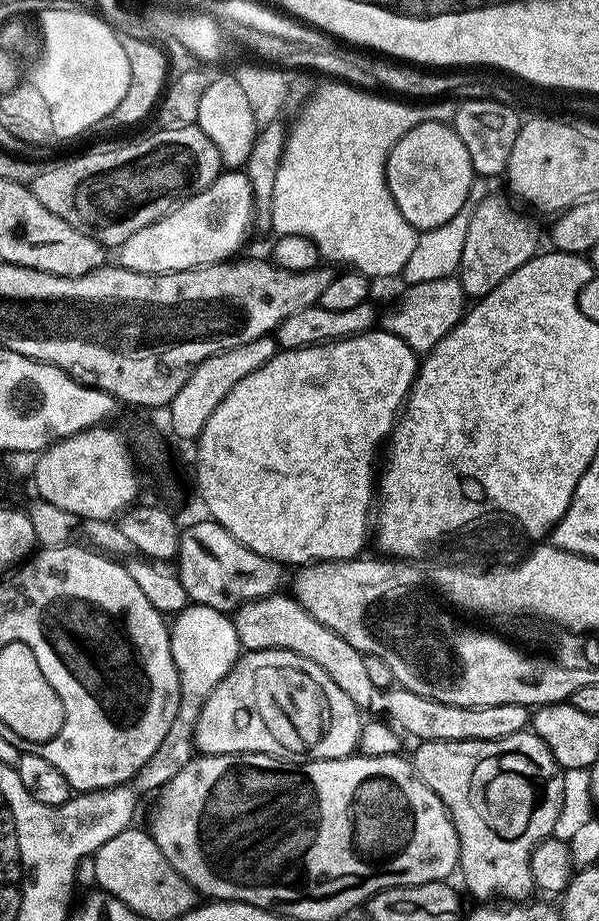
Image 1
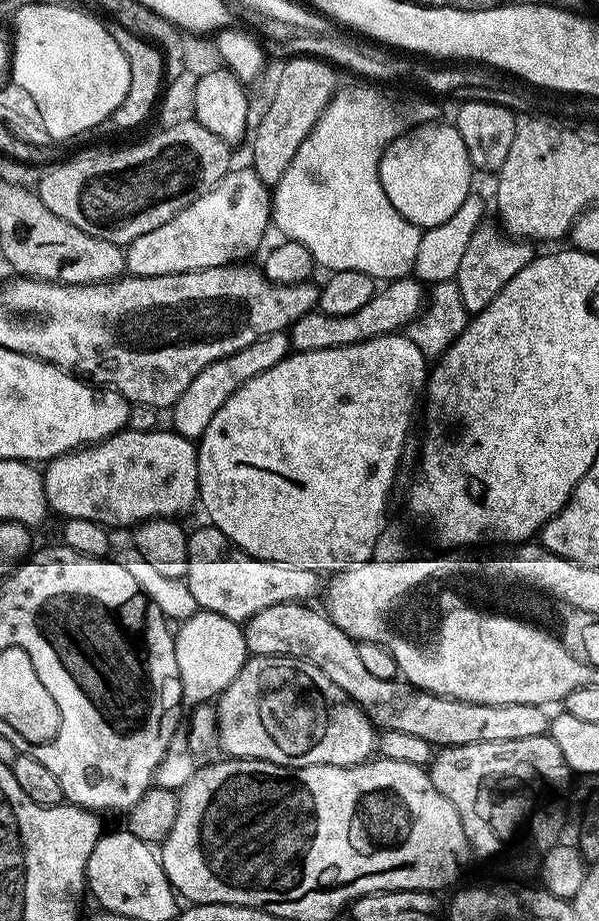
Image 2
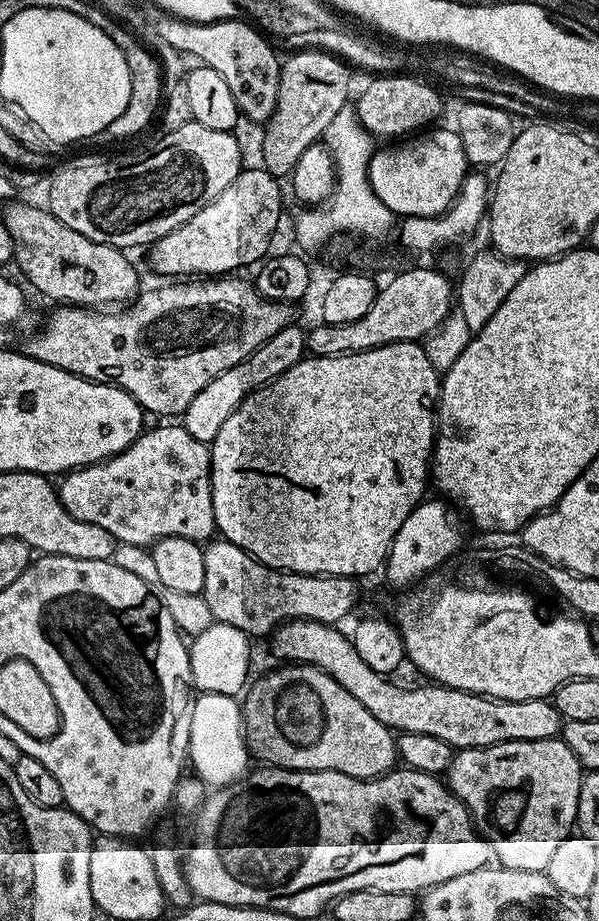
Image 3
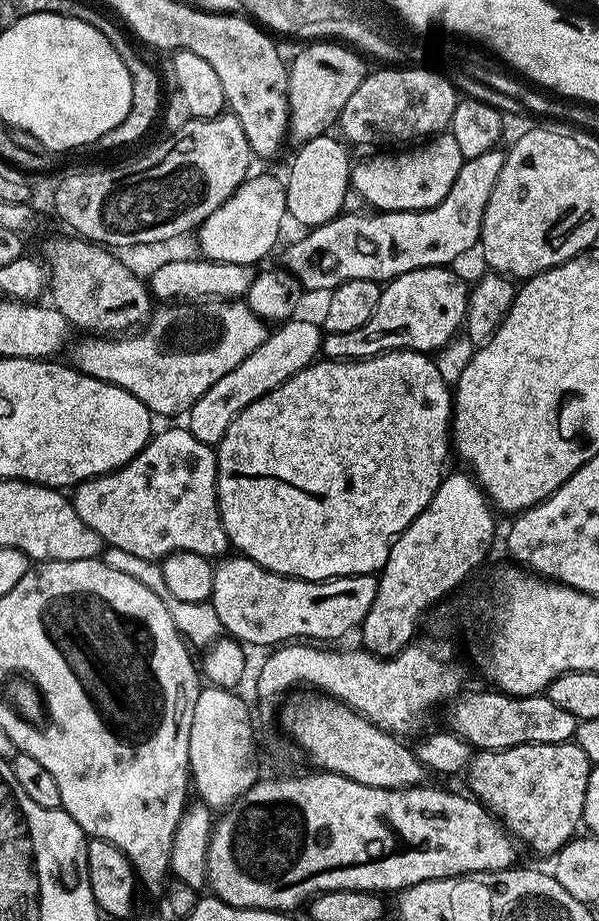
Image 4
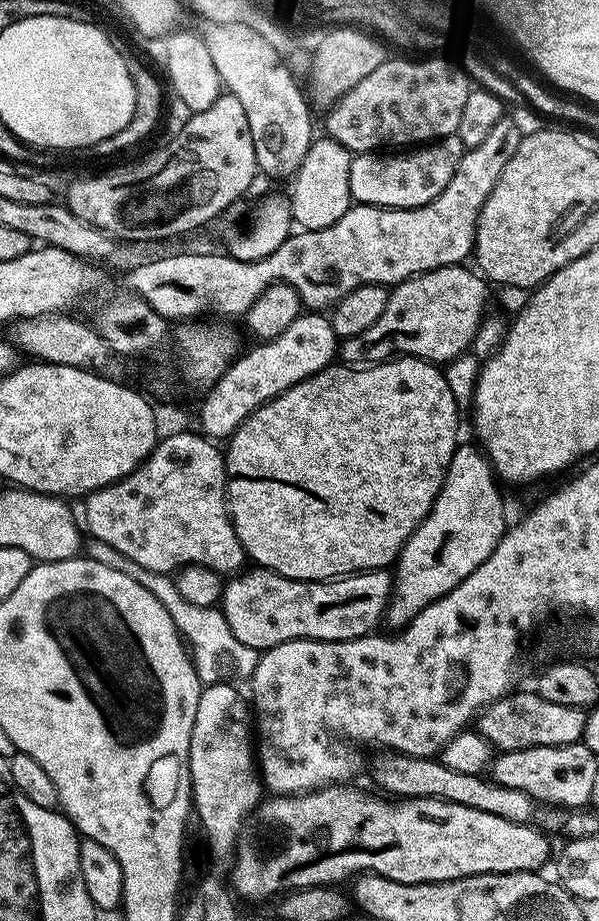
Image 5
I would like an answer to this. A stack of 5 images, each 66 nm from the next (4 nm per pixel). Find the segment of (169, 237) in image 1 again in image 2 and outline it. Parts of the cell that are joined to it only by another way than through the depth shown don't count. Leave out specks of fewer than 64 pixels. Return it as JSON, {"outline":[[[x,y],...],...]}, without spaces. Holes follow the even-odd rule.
{"outline":[[[250,166],[231,169],[210,191],[184,208],[170,222],[134,239],[125,249],[125,267],[132,276],[160,277],[199,272],[246,260],[264,240],[271,225],[271,191]]]}

